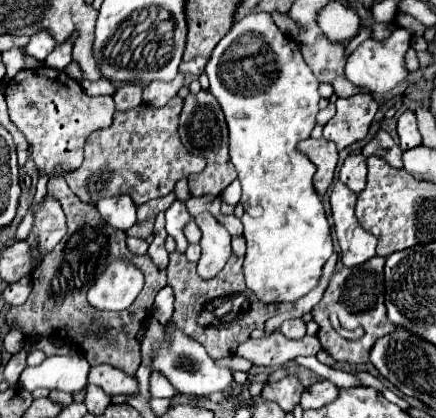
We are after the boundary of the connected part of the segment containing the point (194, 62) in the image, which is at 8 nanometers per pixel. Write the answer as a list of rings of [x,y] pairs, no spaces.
[[[195,57],[195,59],[191,59],[191,61],[183,61],[179,69],[181,69],[183,73],[189,73],[191,77],[199,77],[199,75],[203,73],[203,69],[205,69],[207,59],[209,59],[209,57]]]

